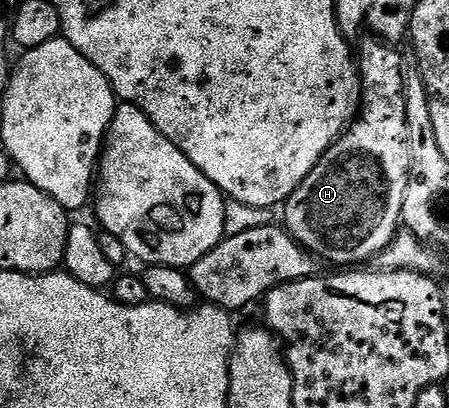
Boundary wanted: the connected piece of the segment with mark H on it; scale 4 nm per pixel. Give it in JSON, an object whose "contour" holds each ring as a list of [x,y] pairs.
{"contour":[[[368,35],[358,45],[358,68],[360,70],[360,103],[358,112],[351,125],[345,128],[343,134],[333,141],[331,147],[324,152],[319,163],[302,179],[302,183],[288,196],[282,206],[284,212],[283,228],[297,241],[313,258],[329,261],[332,267],[360,267],[363,261],[379,258],[383,249],[396,238],[396,234],[402,229],[402,203],[406,199],[406,187],[408,186],[408,168],[410,159],[410,147],[408,146],[408,128],[406,127],[406,95],[404,94],[404,63],[405,58],[400,57],[401,50],[395,45],[389,45],[387,41],[380,40],[375,35]]]}

